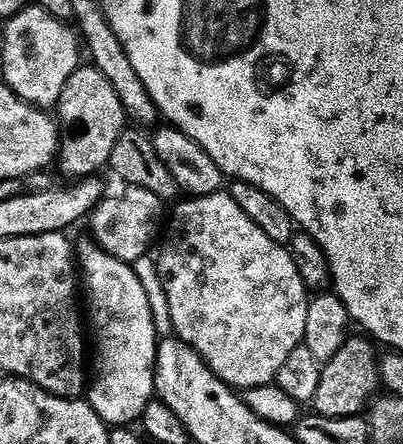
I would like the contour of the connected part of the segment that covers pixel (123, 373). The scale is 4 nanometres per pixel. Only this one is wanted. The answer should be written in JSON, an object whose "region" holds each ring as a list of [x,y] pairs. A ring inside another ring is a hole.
{"region":[[[77,237],[77,256],[78,264],[81,266],[81,273],[83,276],[83,283],[87,285],[87,309],[91,311],[91,323],[93,325],[93,331],[95,333],[95,351],[91,353],[91,368],[89,371],[89,382],[87,385],[87,401],[92,405],[93,411],[99,413],[100,419],[103,420],[108,426],[111,427],[127,427],[136,424],[142,417],[142,414],[146,411],[146,407],[154,400],[156,394],[156,383],[154,381],[154,369],[157,366],[157,345],[159,342],[159,336],[154,325],[154,317],[151,315],[151,305],[147,298],[147,293],[144,292],[143,283],[137,275],[136,268],[130,264],[120,261],[119,259],[108,254],[105,250],[100,248],[90,238]]]}

